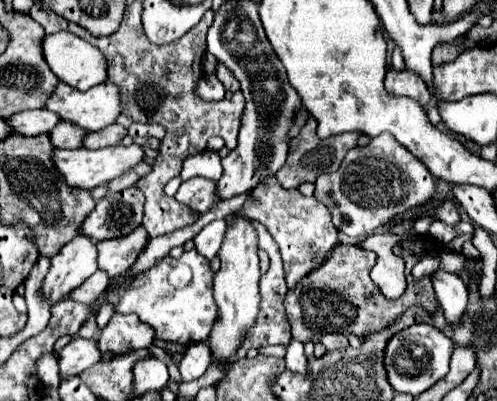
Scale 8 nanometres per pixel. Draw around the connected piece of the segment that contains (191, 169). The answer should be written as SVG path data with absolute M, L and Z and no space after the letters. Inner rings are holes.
M206 149L206 151L192 155L184 161L180 177L190 179L190 177L196 177L196 175L202 175L202 177L208 177L208 179L216 182L220 179L222 173L221 158L218 157L218 153Z

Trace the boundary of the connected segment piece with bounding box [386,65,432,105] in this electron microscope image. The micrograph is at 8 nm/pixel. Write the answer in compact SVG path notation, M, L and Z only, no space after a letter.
M388 65L388 73L386 73L386 89L394 95L406 95L416 99L420 105L426 105L430 101L430 91L428 85L424 85L424 79L416 77L416 73L412 73L410 69L394 69Z

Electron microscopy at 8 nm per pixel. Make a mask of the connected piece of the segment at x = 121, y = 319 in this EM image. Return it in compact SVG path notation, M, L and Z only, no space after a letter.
M114 313L104 331L100 331L98 337L98 349L104 351L136 351L146 349L154 343L152 329L148 325L142 325L136 315L122 315Z

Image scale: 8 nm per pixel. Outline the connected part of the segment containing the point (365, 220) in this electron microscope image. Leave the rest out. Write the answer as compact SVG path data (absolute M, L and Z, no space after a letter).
M382 133L370 139L366 147L354 147L336 173L320 175L314 197L330 209L332 223L340 233L364 239L412 207L432 203L436 197L436 179L392 135Z

